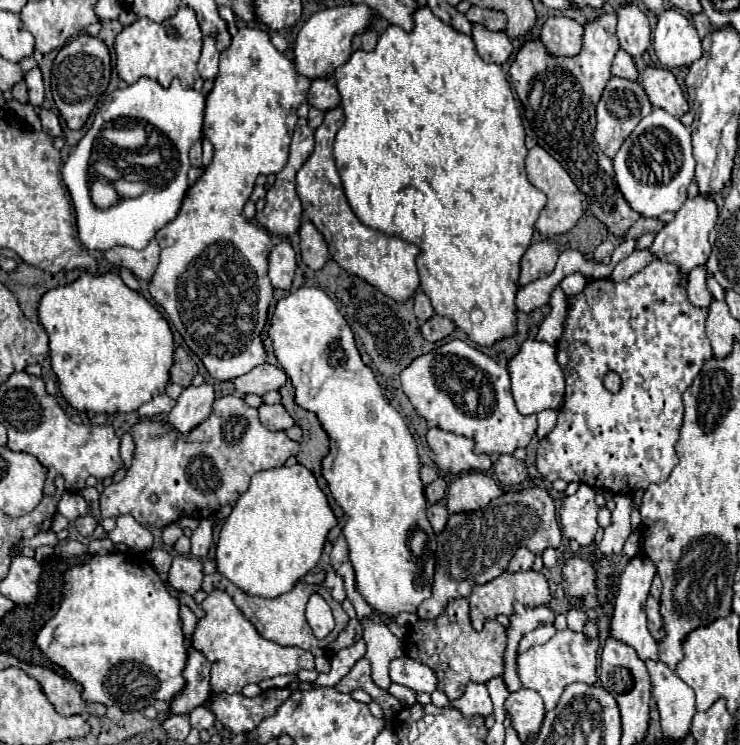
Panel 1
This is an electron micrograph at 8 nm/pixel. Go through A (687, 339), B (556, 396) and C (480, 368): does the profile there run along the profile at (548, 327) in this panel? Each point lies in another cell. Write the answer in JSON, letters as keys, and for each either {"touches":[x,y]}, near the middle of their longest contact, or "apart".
{"A":{"touches":[563,320]},"B":{"touches":[544,341]},"C":"apart"}

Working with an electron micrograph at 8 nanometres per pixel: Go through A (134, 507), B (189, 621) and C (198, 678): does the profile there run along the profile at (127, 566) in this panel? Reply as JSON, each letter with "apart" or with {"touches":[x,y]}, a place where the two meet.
{"A":"apart","B":{"touches":[181,623]},"C":{"touches":[182,675]}}

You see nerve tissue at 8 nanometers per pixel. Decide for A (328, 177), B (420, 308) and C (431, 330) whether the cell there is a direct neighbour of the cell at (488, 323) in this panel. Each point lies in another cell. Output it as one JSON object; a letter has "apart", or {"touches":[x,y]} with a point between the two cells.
{"A":{"touches":[358,217]},"B":{"touches":[429,300]},"C":{"touches":[447,318]}}

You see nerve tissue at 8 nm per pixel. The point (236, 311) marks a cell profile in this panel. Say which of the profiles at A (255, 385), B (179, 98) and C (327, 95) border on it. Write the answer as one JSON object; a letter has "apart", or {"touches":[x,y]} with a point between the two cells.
{"A":{"touches":[248,371]},"B":{"touches":[176,213]},"C":{"touches":[308,89]}}

